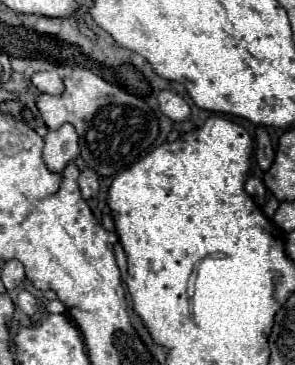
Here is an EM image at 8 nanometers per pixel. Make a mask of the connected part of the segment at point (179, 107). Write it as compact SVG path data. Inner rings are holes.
M161 90L157 94L157 100L159 100L159 108L165 116L169 116L171 120L179 122L179 120L185 120L189 118L189 106L187 102L173 90Z

